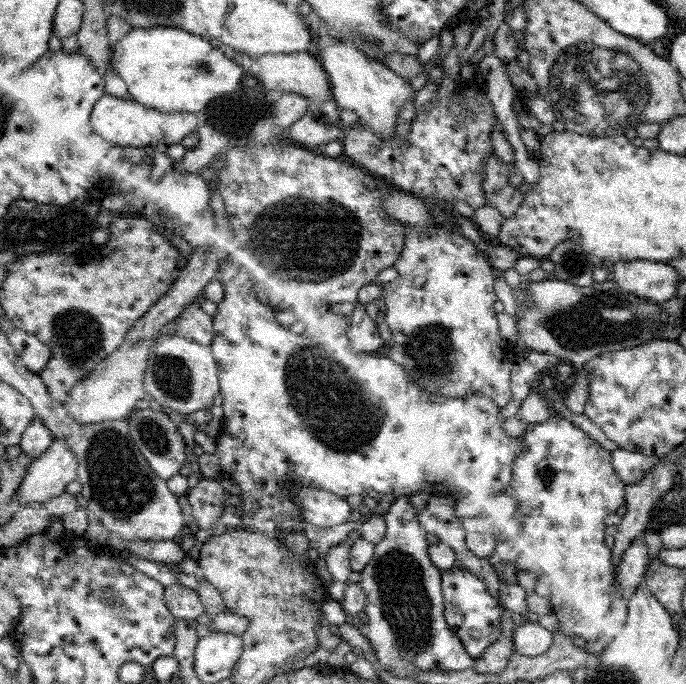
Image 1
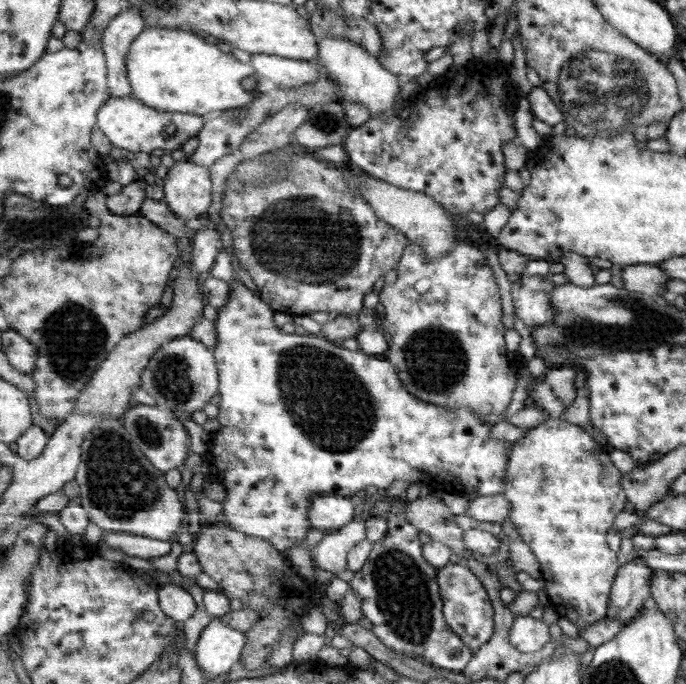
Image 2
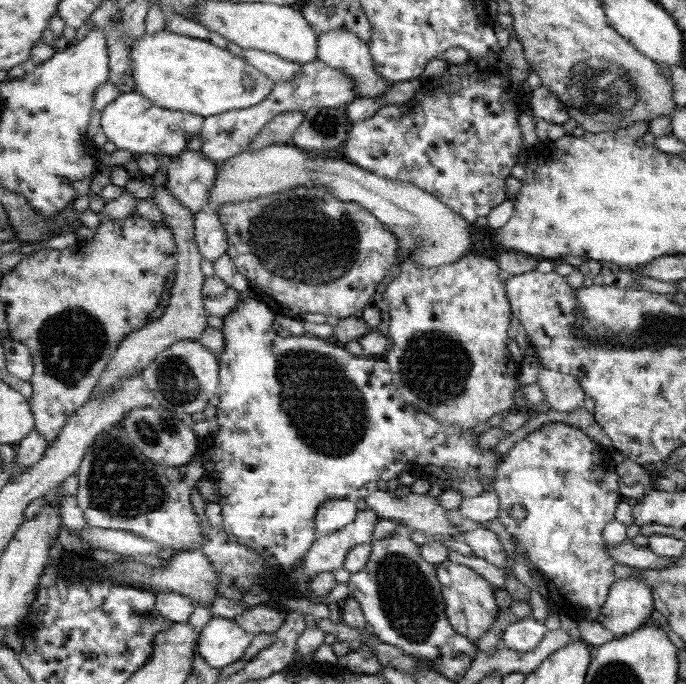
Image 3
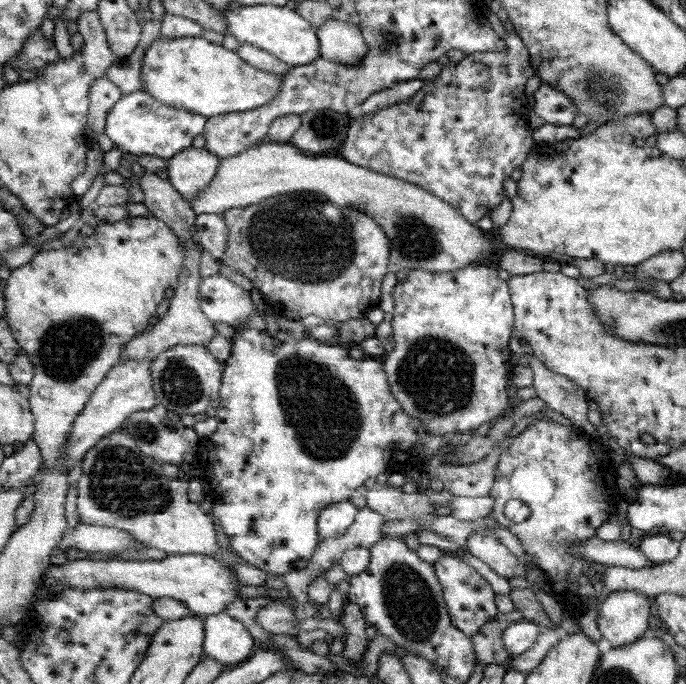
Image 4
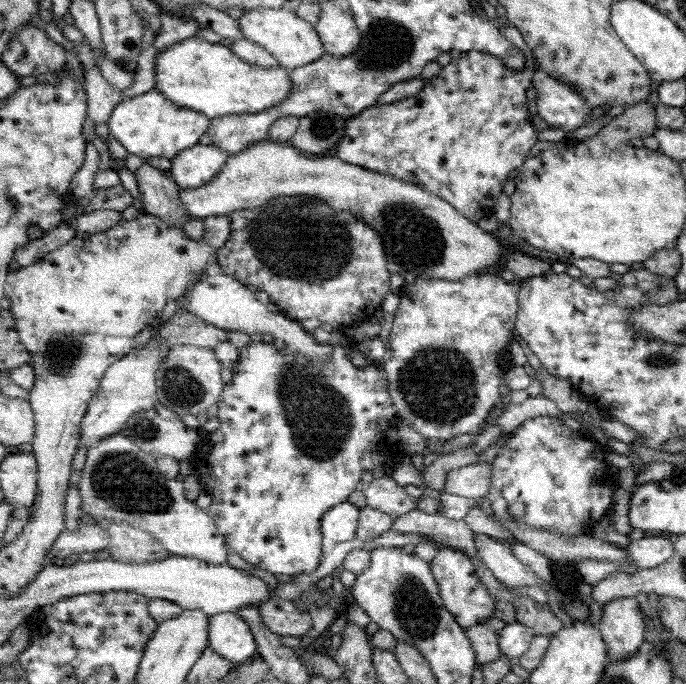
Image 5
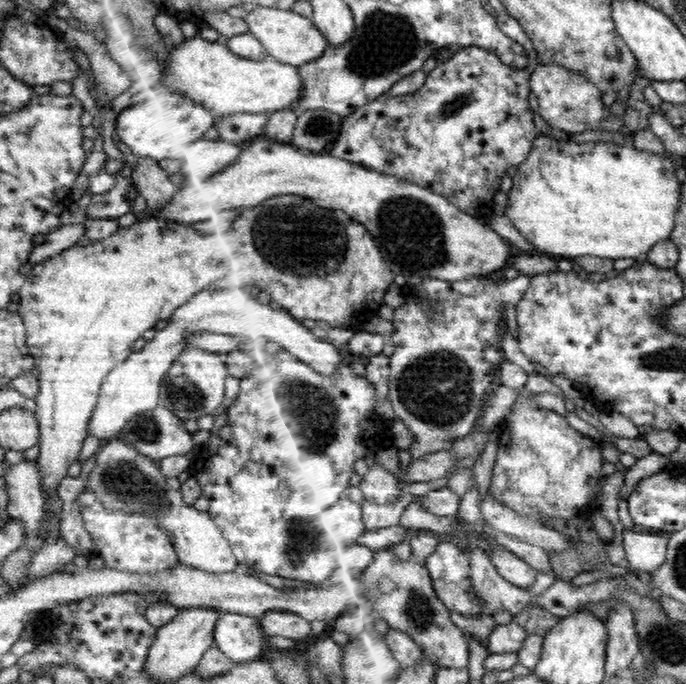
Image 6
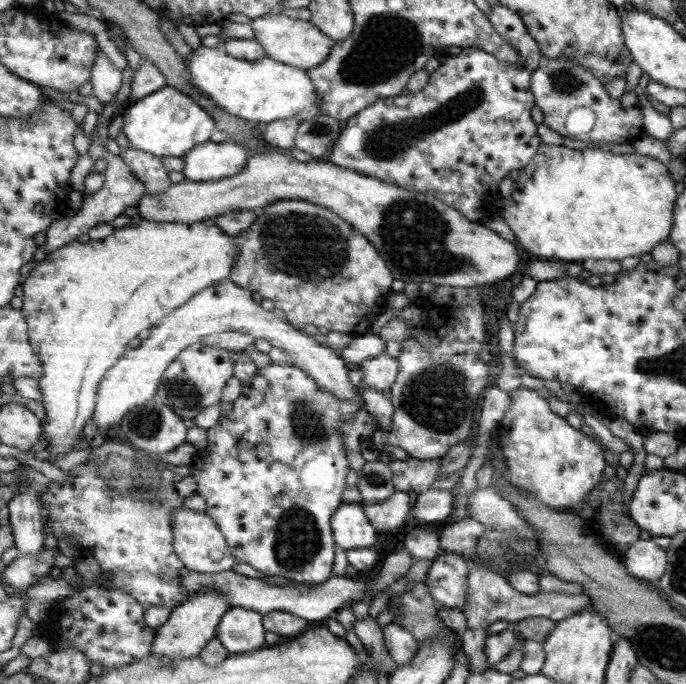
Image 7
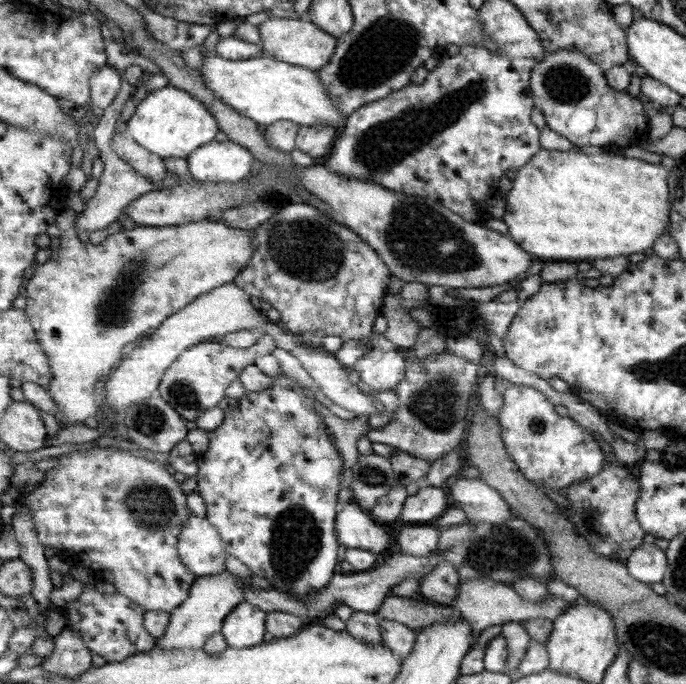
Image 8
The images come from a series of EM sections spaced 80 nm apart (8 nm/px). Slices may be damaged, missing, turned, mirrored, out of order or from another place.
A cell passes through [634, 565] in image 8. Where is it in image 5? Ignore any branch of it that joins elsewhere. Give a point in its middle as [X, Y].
[648, 552]

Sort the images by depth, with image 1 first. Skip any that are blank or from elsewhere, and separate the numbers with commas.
1, 2, 3, 4, 5, 6, 7, 8

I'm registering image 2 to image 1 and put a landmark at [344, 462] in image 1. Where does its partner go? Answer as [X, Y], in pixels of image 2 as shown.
[341, 459]

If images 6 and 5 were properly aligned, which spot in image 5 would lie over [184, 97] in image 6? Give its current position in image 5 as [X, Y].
[186, 100]

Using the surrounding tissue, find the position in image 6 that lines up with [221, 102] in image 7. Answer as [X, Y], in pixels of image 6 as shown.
[220, 98]

